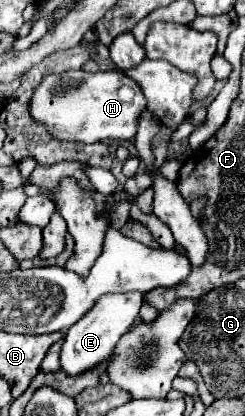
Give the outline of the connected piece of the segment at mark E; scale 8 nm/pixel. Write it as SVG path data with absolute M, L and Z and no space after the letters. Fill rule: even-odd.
M142 293L102 295L94 303L94 307L68 329L66 341L64 341L64 347L60 353L62 371L66 371L68 375L78 375L78 373L84 373L84 371L96 367L104 359L108 359L114 351L114 345L118 343L118 337L122 337L122 333L126 333L126 329L130 329L130 325L136 323L140 307L142 307Z

